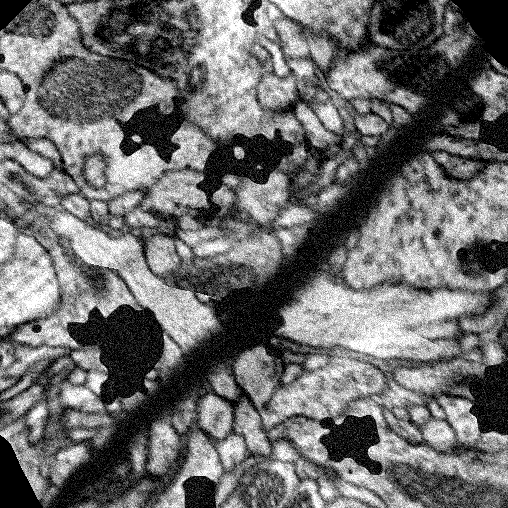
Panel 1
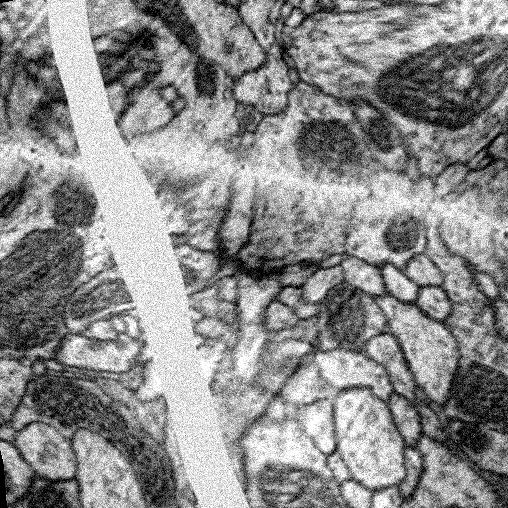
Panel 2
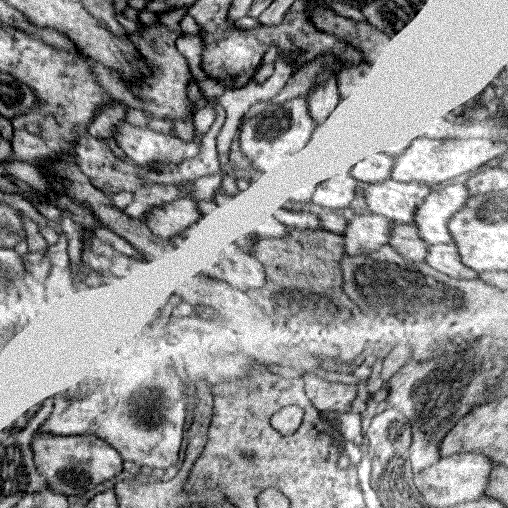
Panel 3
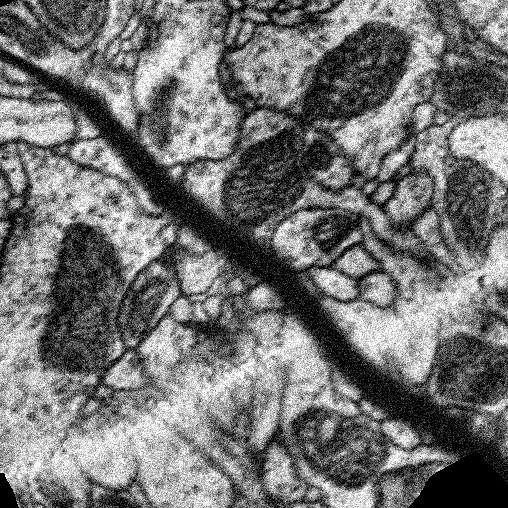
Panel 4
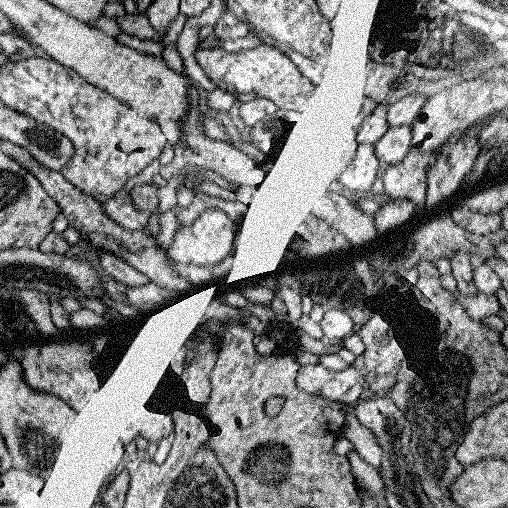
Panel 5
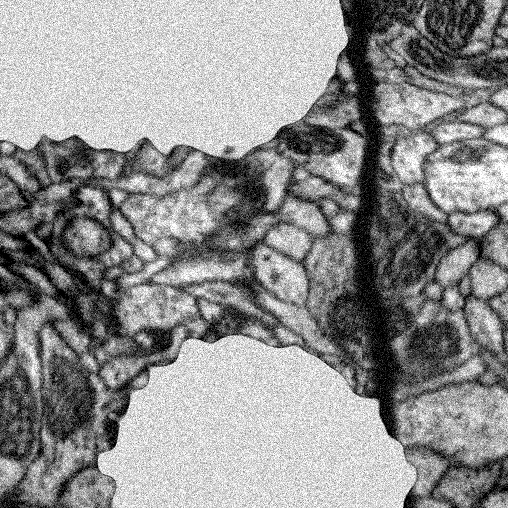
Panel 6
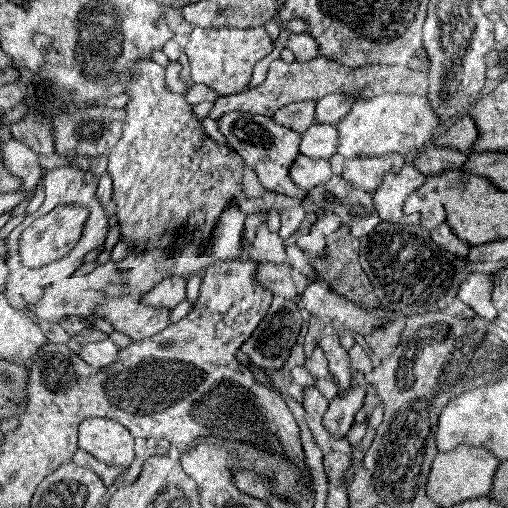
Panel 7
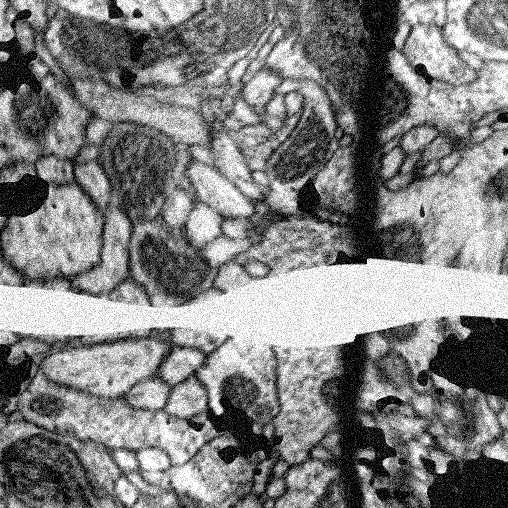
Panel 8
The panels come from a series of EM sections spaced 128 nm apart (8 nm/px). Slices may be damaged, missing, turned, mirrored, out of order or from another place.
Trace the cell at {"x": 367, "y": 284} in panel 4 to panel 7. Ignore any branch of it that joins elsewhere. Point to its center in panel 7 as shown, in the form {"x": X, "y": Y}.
{"x": 332, "y": 109}

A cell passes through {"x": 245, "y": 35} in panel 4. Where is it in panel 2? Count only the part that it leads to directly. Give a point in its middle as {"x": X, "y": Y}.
{"x": 297, "y": 16}

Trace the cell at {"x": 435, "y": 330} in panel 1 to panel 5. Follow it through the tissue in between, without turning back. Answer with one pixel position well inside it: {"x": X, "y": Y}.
{"x": 151, "y": 48}

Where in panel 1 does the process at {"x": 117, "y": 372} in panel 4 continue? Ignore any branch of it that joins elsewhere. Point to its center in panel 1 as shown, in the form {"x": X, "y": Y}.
{"x": 159, "y": 255}

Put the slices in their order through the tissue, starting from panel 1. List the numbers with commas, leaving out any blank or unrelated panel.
1, 5, 3, 6, 7, 8, 2, 4

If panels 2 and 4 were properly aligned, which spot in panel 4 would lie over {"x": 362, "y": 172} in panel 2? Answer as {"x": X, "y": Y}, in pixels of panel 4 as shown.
{"x": 298, "y": 187}

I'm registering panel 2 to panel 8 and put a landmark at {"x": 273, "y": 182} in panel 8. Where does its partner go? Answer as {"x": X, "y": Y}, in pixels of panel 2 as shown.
{"x": 230, "y": 274}

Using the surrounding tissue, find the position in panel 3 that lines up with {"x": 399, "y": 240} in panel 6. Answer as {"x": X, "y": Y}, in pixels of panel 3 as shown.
{"x": 432, "y": 301}

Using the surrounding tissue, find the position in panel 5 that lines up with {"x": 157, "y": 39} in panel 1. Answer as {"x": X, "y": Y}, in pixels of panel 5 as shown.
{"x": 206, "y": 484}

